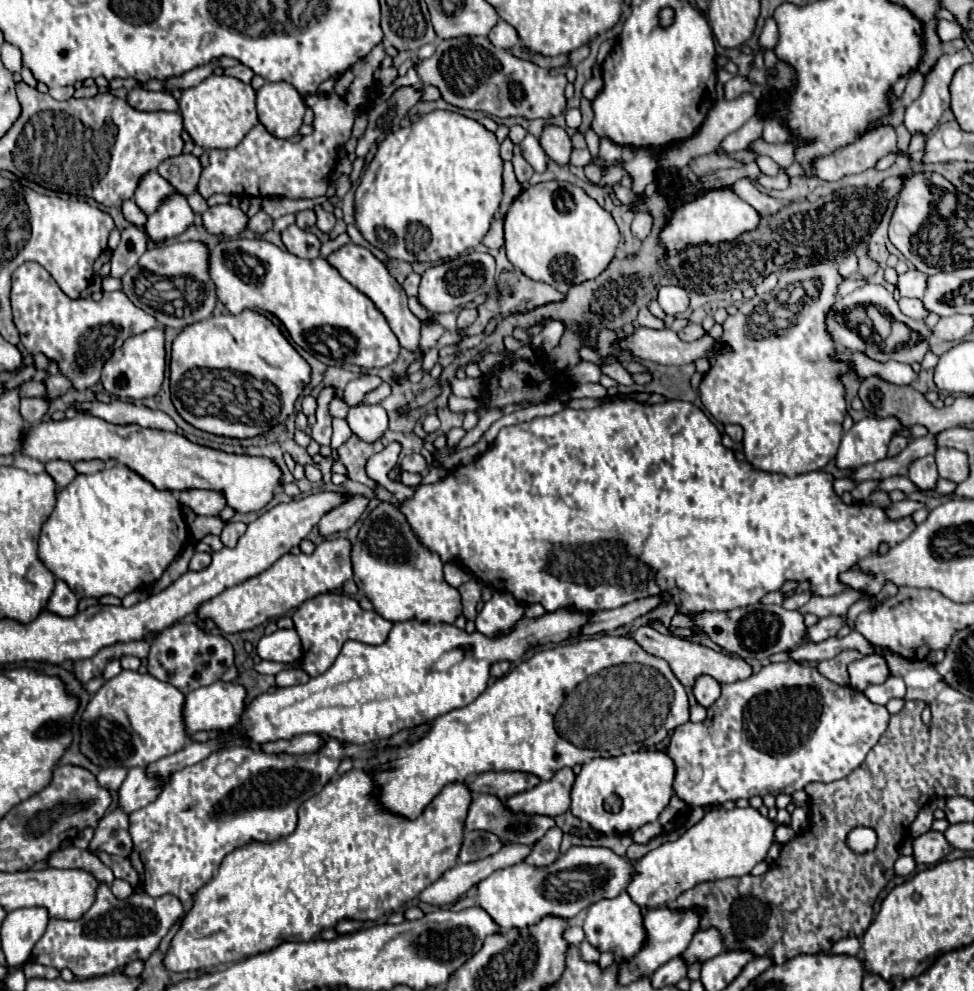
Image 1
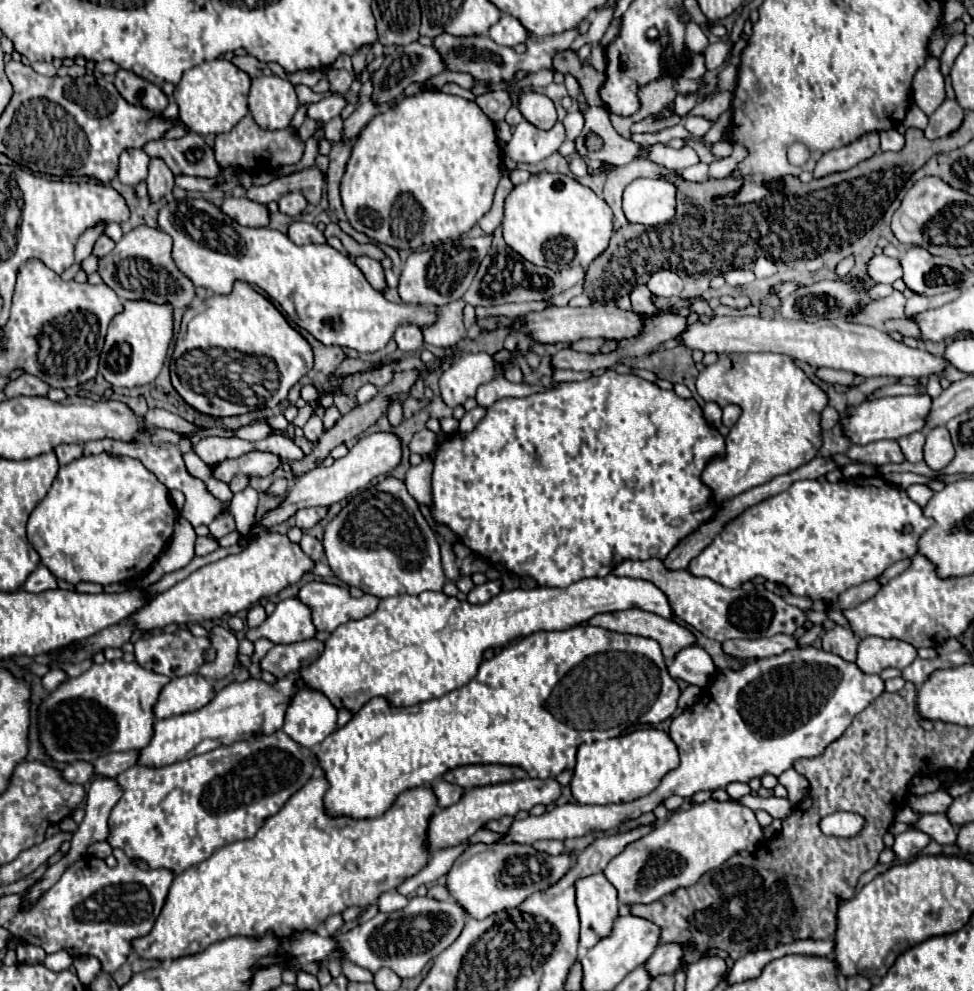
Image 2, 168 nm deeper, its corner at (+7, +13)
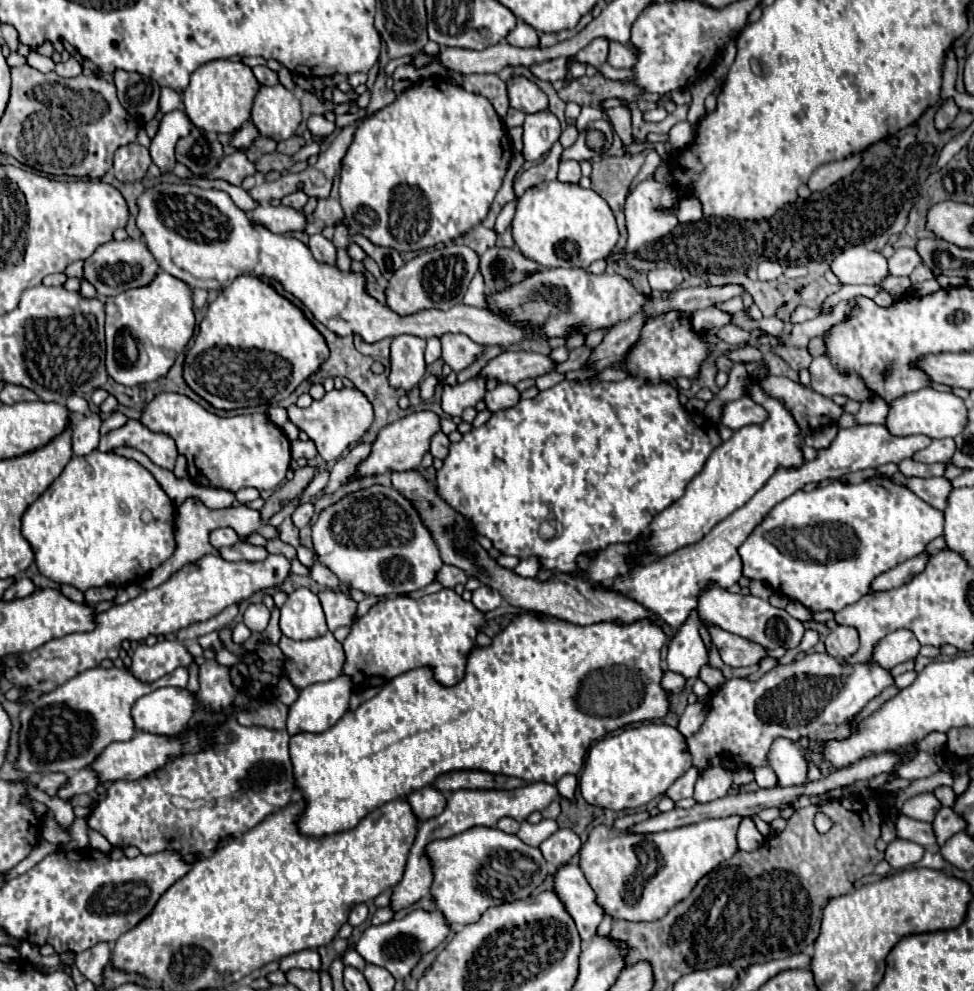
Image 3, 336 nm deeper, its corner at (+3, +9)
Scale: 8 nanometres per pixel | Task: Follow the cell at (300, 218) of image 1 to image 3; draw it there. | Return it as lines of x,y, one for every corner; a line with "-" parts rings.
295,191
295,193
291,193
291,195
285,195
285,197
281,199
281,205
293,207
293,209
297,209
297,211
301,211
305,203
307,203
307,195
305,195
303,191

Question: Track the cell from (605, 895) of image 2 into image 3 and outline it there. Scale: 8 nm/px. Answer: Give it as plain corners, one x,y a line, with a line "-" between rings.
561,865
553,875
553,891
573,917
583,941
589,941
603,919
603,909
595,903
595,891
587,883
579,865

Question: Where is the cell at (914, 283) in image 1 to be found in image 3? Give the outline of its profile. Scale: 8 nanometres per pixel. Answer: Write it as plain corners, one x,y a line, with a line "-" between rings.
865,245
849,247
831,263
831,271
841,283
879,285
887,277
887,259

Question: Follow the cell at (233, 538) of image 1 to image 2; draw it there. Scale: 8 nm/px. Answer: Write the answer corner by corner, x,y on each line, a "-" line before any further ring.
221,511
217,515
217,519
213,519
213,523
209,525
209,531
211,535
215,537
223,537
223,535
229,535
231,531
235,531
235,519
229,511

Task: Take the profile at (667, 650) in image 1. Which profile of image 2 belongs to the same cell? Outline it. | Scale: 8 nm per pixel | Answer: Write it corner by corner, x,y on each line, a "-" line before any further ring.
625,609
617,613
595,615
593,619
589,619
589,625
655,639
667,661
673,661
673,655
677,655
677,651
697,645
697,639
689,629
681,627
673,619
663,619
655,613
647,613
641,609

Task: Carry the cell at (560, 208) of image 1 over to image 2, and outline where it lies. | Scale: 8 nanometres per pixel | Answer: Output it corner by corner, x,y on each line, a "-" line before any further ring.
537,173
527,183
513,187
505,199
503,239
523,259
537,267
549,267
553,271
567,267
589,267
599,257
613,233
613,213
609,205
593,193
593,189
581,185
577,179
561,173

